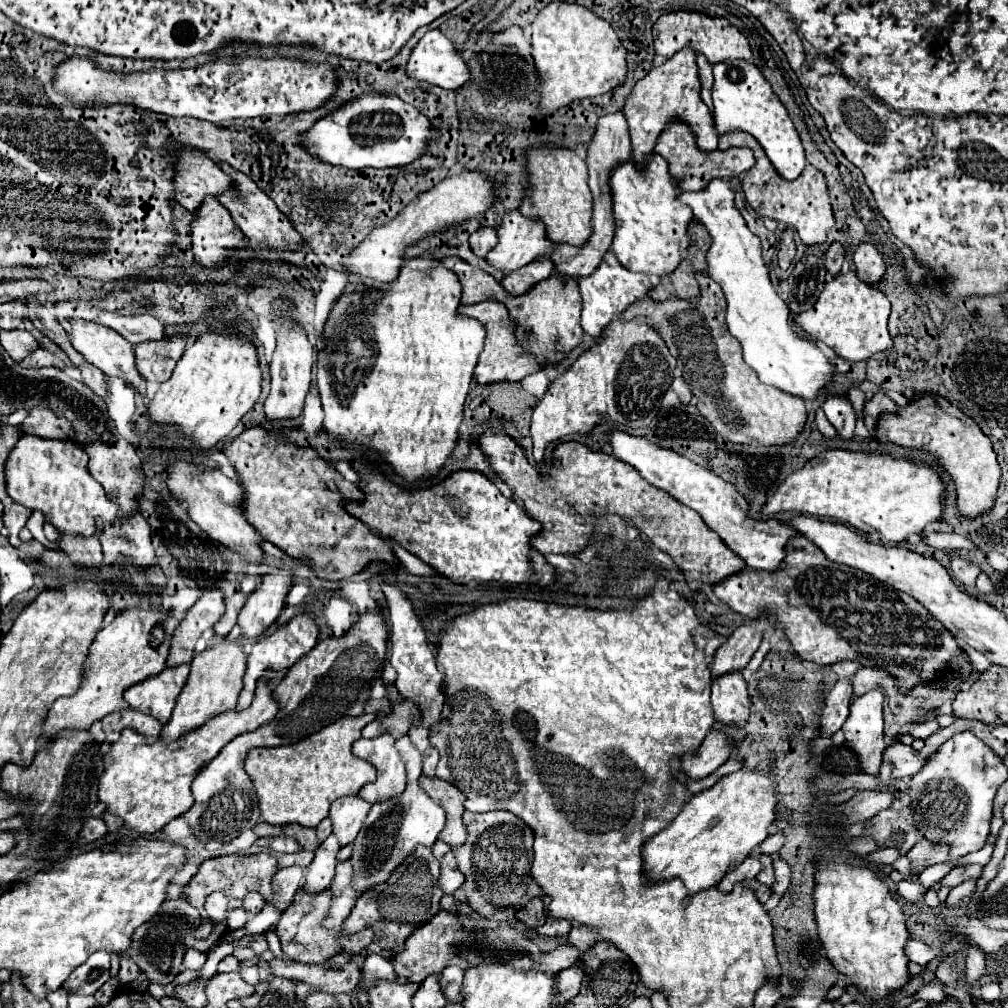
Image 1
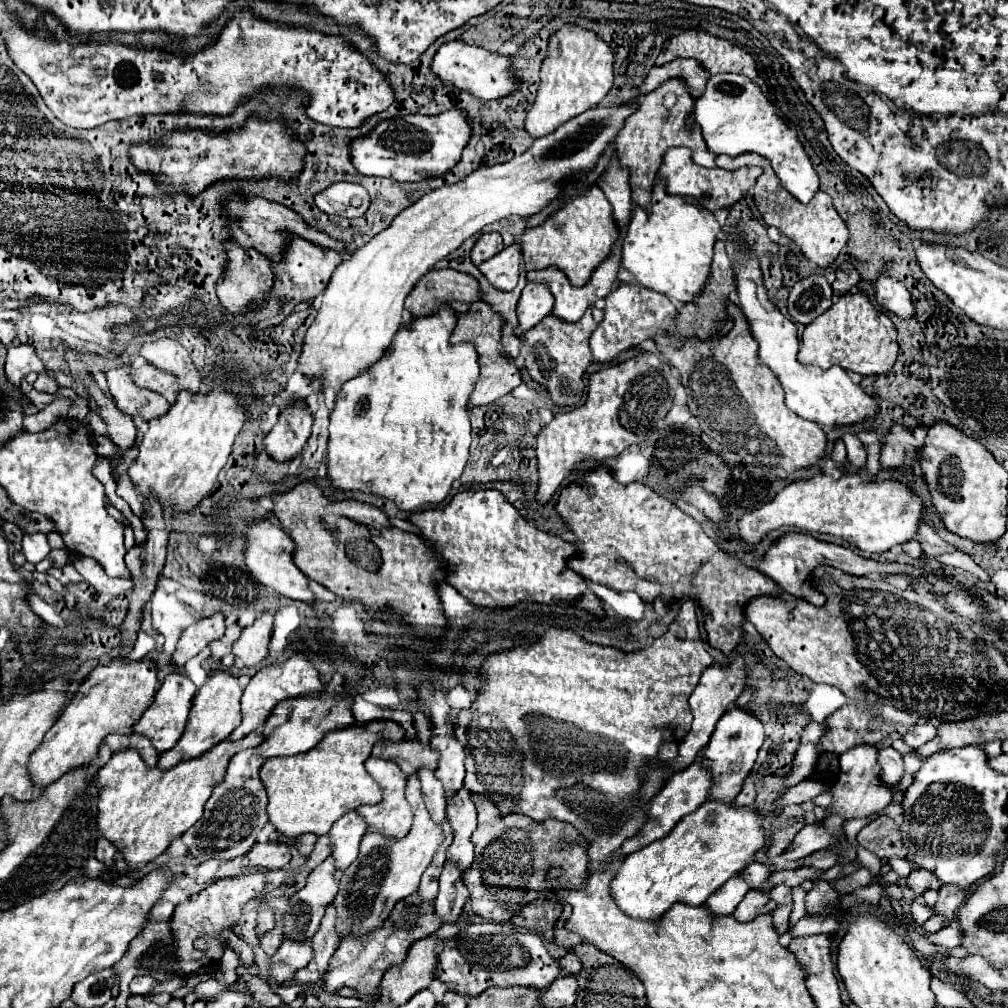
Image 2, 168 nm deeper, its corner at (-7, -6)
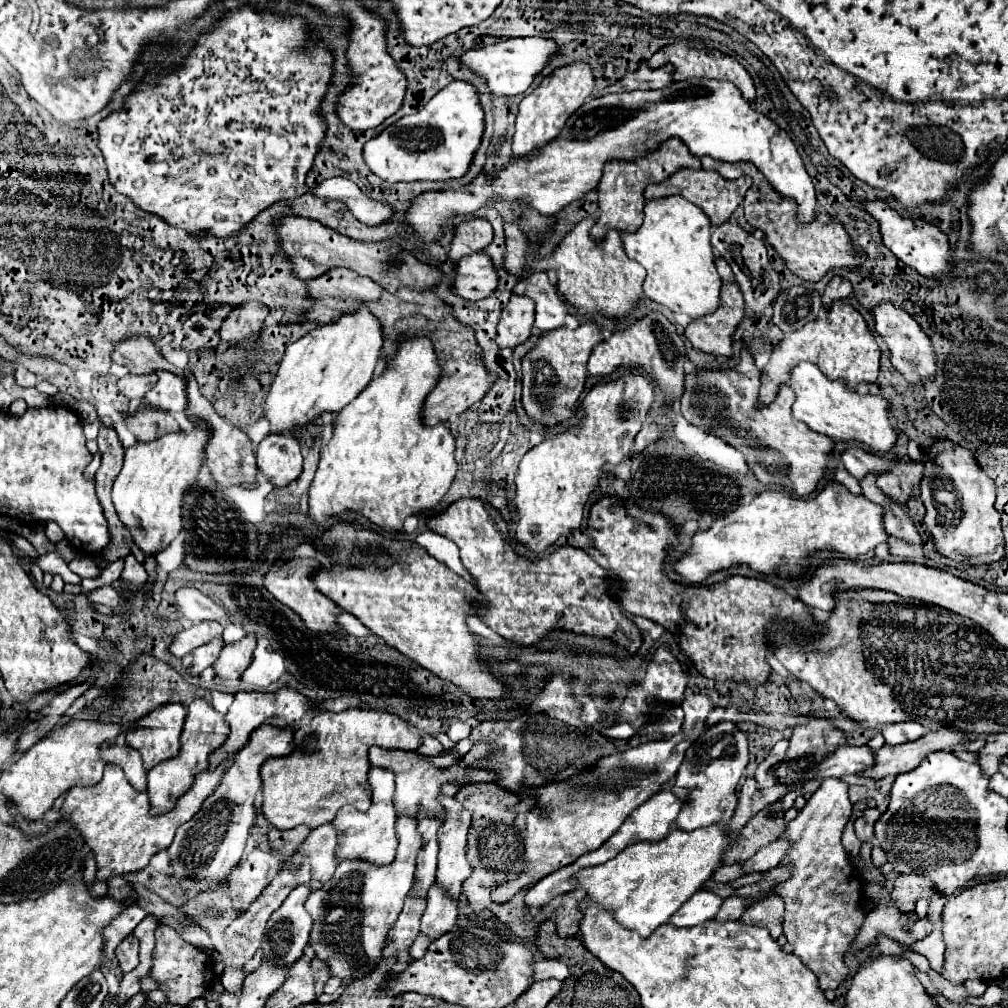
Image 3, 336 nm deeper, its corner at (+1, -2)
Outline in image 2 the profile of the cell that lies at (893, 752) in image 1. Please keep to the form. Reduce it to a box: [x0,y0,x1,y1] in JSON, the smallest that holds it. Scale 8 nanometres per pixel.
[878,748,904,786]

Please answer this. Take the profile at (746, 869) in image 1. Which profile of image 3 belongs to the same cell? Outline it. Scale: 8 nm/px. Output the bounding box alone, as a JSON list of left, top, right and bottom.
[670,890,722,928]

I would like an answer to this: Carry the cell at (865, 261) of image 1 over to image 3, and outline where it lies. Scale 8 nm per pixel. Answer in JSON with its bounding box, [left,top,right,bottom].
[872,300,936,384]

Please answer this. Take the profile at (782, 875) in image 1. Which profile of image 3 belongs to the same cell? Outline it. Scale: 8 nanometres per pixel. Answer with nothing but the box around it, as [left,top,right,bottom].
[742,894,784,940]

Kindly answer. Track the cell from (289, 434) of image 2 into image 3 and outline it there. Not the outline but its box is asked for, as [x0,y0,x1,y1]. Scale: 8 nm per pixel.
[258,434,302,486]

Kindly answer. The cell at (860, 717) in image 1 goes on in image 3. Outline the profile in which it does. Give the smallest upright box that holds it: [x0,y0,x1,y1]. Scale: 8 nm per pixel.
[776,778,864,990]

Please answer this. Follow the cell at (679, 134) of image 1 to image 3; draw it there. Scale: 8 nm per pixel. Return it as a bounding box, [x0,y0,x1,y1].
[646,168,752,224]

